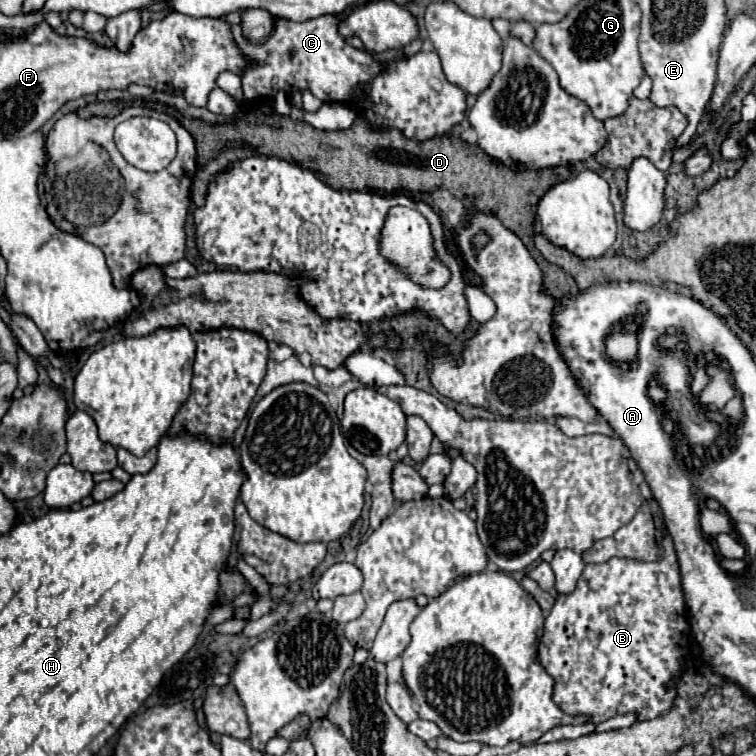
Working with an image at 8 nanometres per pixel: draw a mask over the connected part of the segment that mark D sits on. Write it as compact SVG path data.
M247 112L241 114L235 124L215 124L215 126L207 126L201 120L183 118L181 114L175 116L191 132L197 146L197 162L201 166L211 158L215 158L223 150L223 146L235 148L241 144L265 156L269 154L283 156L303 168L315 170L317 174L323 168L323 182L339 190L367 188L367 190L383 190L389 194L399 190L417 194L417 192L435 192L439 188L447 188L467 206L477 206L483 212L495 214L503 226L513 230L523 240L531 256L541 266L545 278L545 290L551 296L565 298L565 296L577 296L579 292L575 280L569 274L565 274L559 266L549 264L533 246L533 236L535 236L533 224L537 214L535 212L537 202L545 196L545 192L551 186L571 178L571 170L567 166L545 168L545 170L511 170L501 162L491 160L479 146L469 146L467 142L461 142L459 136L447 134L427 142L415 142L415 140L407 140L399 130L371 128L363 118L359 118L347 130L323 132L309 126L307 122L291 120L289 116L261 114L261 112L259 112L259 120L257 114Z

